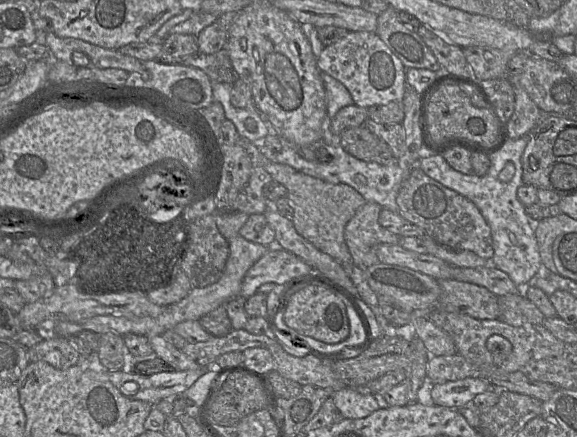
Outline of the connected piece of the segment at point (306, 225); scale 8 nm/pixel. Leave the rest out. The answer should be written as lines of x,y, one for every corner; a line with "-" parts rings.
268,159
265,170
274,181
286,188
286,198
293,209
291,221
298,234
341,265
351,264
351,255
344,240
344,228
366,202
364,198
349,185
329,183

